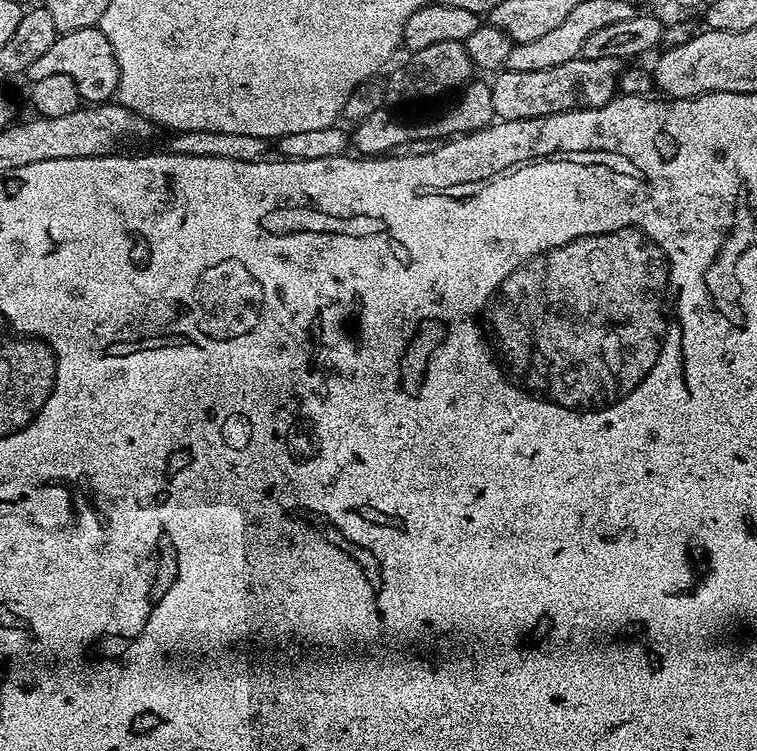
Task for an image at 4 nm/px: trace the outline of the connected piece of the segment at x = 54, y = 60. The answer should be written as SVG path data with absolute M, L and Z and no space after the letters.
M100 27L83 28L73 32L62 32L57 35L54 46L46 50L29 66L26 73L29 81L47 78L49 74L66 74L74 78L74 86L78 86L81 101L95 106L111 101L120 85L118 58L114 58L114 46L110 46L110 38L102 34Z

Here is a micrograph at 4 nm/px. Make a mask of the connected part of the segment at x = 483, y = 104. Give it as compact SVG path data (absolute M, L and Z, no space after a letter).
M473 78L469 80L456 98L457 100L445 112L440 112L437 116L432 116L429 120L424 120L421 124L414 125L413 128L408 124L403 124L400 120L395 120L388 113L388 110L370 114L370 118L361 120L355 125L356 133L354 131L351 133L351 143L354 145L354 148L357 148L355 151L361 157L375 158L389 153L392 146L406 142L410 138L443 141L445 138L455 138L457 136L465 136L468 132L477 132L480 128L486 128L493 123L496 116L494 94L492 93L491 83L487 79L479 80L479 78Z

